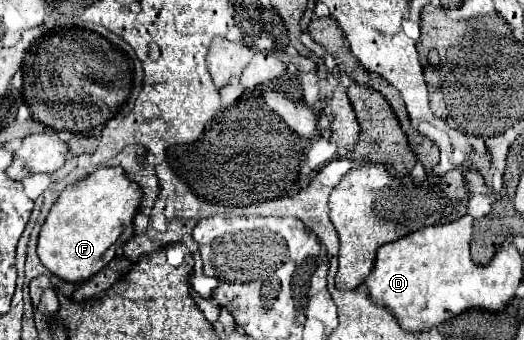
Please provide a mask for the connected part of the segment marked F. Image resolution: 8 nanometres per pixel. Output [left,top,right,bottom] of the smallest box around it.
[37,167,141,283]

